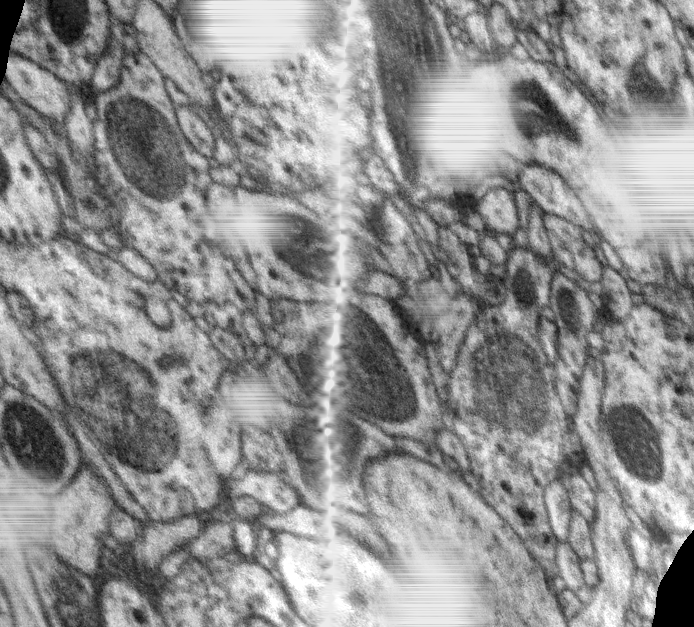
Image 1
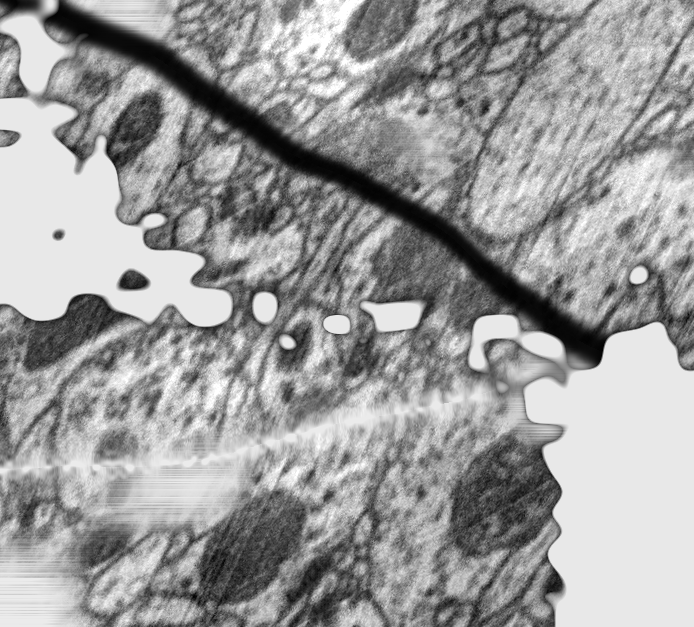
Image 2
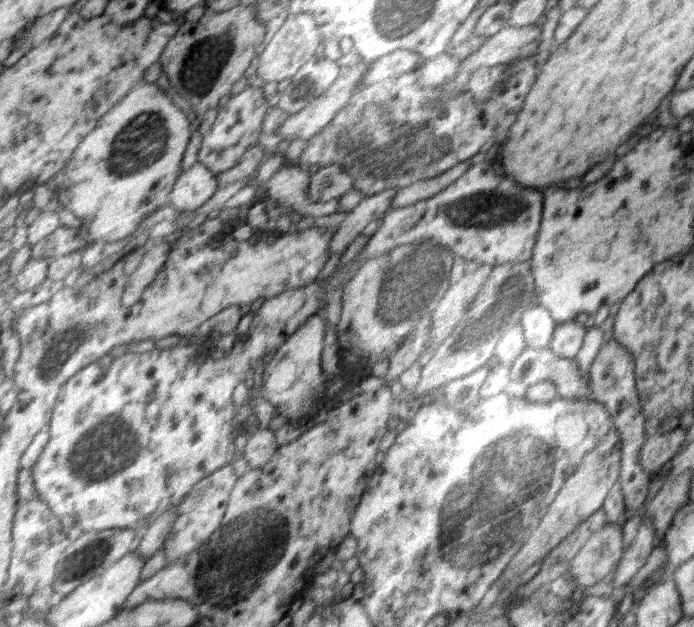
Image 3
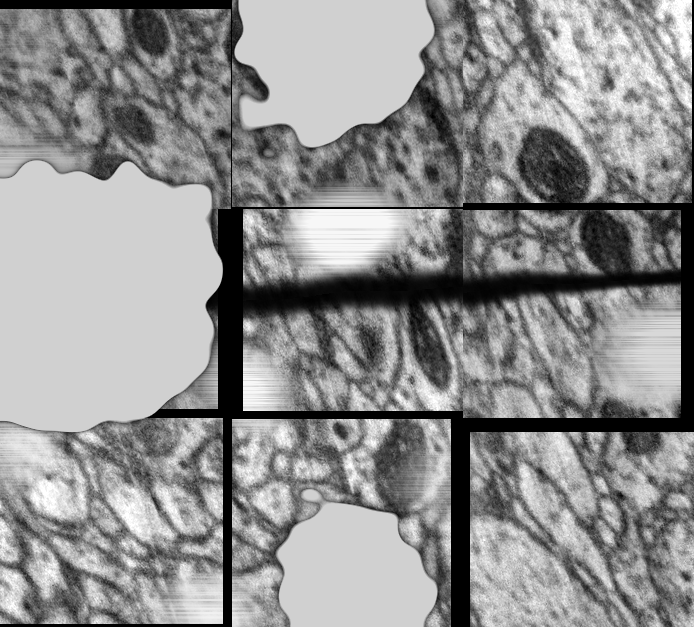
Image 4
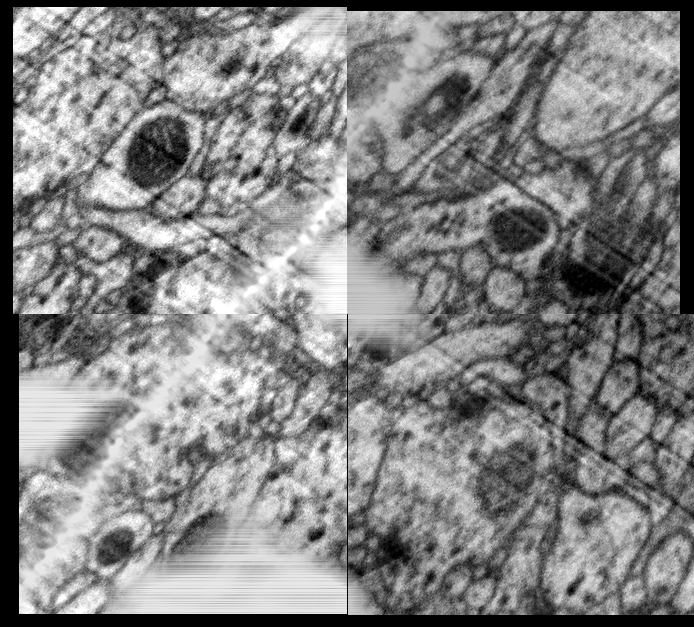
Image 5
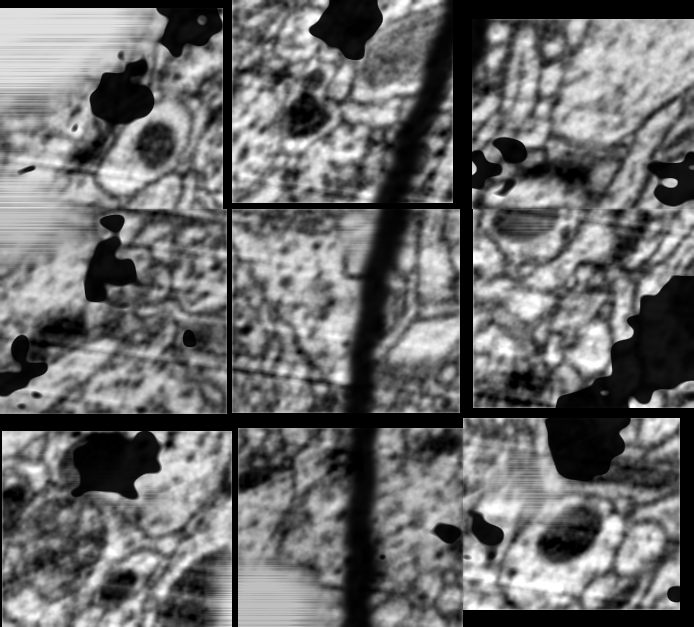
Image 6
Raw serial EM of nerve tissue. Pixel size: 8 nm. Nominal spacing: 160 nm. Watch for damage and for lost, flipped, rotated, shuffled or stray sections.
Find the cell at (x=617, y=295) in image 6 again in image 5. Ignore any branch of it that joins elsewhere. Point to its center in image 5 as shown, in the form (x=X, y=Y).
(x=629, y=338)

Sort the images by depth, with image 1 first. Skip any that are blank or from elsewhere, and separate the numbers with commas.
1, 2, 3, 4, 5, 6

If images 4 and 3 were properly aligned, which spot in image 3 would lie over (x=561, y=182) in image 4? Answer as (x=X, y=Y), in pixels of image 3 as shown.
(x=158, y=131)

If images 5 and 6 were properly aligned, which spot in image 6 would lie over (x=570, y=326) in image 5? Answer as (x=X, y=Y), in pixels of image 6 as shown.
(x=556, y=331)

